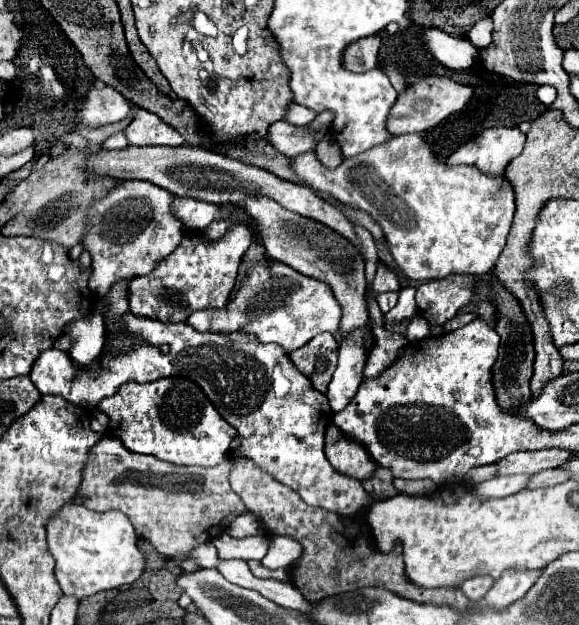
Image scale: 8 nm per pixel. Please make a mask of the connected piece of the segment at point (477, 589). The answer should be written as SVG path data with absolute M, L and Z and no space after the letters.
M474 576L470 580L466 580L460 590L468 596L470 602L478 602L484 598L484 594L490 590L490 586L494 584L494 578L490 576Z

